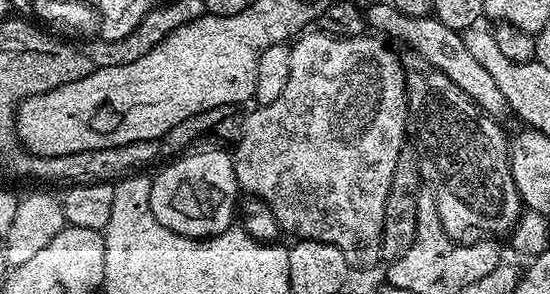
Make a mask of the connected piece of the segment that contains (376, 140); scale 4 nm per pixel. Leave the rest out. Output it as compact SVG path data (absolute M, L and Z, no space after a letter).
M312 31L301 35L291 45L290 78L282 90L282 95L274 102L253 107L253 112L244 116L244 129L241 132L241 138L234 144L236 152L231 153L236 183L241 193L248 192L244 194L260 200L272 211L281 233L289 232L296 240L330 242L330 246L338 246L338 250L342 250L349 269L372 268L382 260L380 254L382 213L386 211L386 194L390 194L390 178L394 175L394 165L398 162L398 154L406 146L408 95L404 81L404 66L401 57L399 55L396 57L395 50L397 51L397 49L391 43L381 39L379 35L327 36L325 32Z

